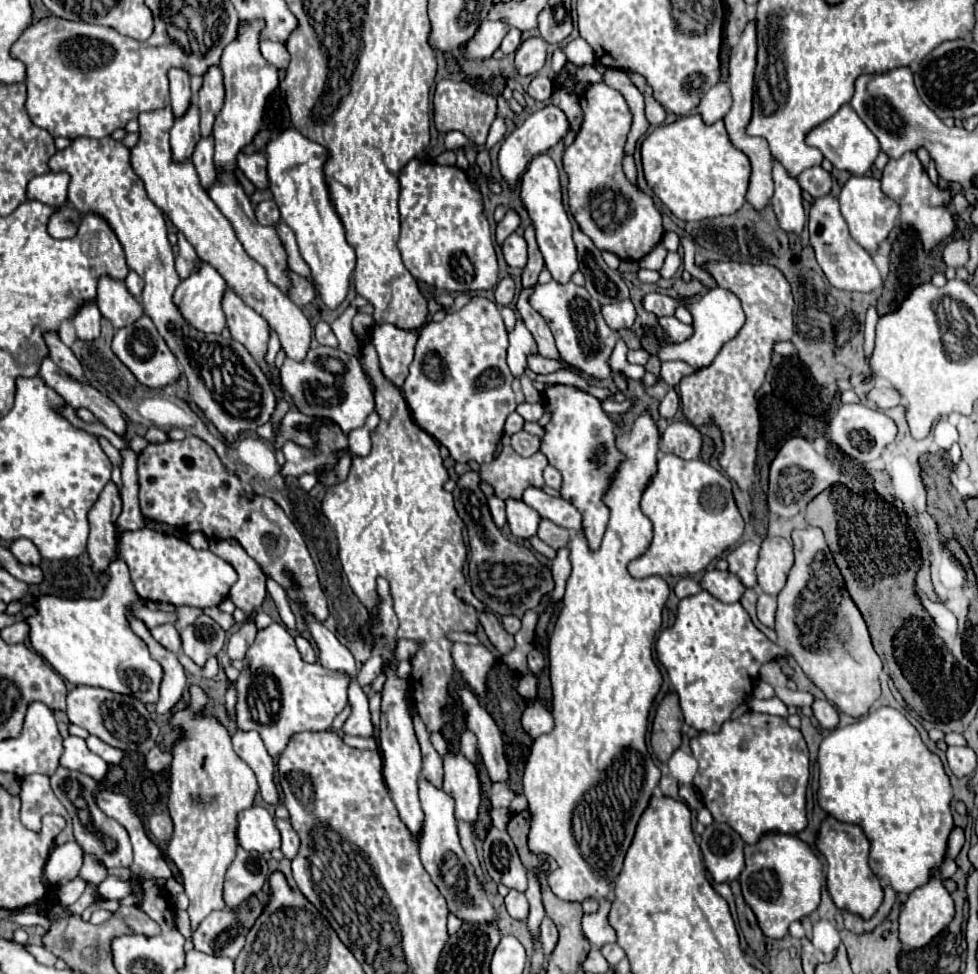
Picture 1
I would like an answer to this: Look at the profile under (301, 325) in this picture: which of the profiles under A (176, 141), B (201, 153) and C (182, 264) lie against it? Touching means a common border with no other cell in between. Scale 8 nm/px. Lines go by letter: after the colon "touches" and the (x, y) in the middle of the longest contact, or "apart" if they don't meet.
A: touches (170, 147)
B: touches (198, 176)
C: touches (189, 243)

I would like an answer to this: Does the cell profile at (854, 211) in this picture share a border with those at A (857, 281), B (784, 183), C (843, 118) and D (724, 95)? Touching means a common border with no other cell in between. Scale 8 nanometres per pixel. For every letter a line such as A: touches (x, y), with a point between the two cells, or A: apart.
A: touches (848, 229)
B: apart
C: touches (859, 175)
D: apart

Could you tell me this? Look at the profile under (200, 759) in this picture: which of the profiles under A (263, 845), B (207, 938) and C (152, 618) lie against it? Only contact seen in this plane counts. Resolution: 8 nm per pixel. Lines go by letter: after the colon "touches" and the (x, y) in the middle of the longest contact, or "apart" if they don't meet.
A: touches (237, 822)
B: touches (206, 916)
C: apart

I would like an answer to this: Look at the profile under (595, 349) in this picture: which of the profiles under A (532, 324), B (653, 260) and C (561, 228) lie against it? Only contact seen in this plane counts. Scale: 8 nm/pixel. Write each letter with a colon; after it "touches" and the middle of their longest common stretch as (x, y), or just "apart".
A: touches (546, 324)
B: apart
C: touches (559, 283)

